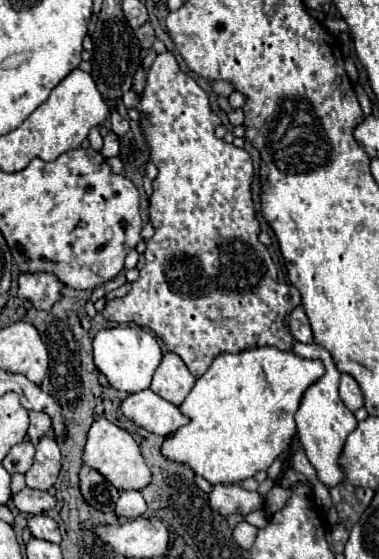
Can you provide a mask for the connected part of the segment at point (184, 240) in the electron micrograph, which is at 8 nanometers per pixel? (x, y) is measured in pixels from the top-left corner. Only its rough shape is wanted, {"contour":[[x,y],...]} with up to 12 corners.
{"contour":[[157,55],[137,109],[155,235],[113,323],[201,377],[289,351],[251,155]]}

